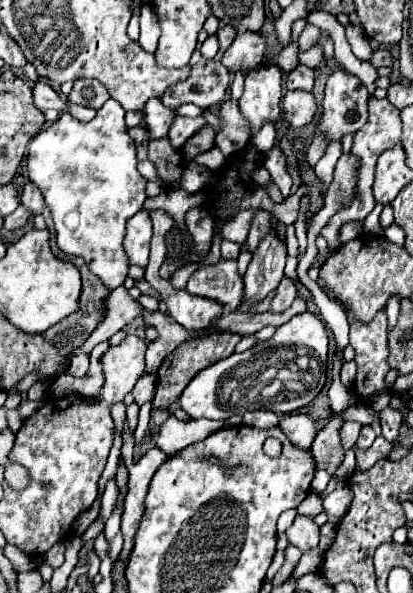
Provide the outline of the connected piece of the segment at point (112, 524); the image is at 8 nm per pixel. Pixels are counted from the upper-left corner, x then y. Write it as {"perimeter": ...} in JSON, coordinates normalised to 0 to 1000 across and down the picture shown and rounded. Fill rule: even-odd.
{"perimeter":[[[288,833],[276,862],[254,880],[252,901],[259,911],[278,906],[291,897],[293,868],[298,865],[298,838]]]}

